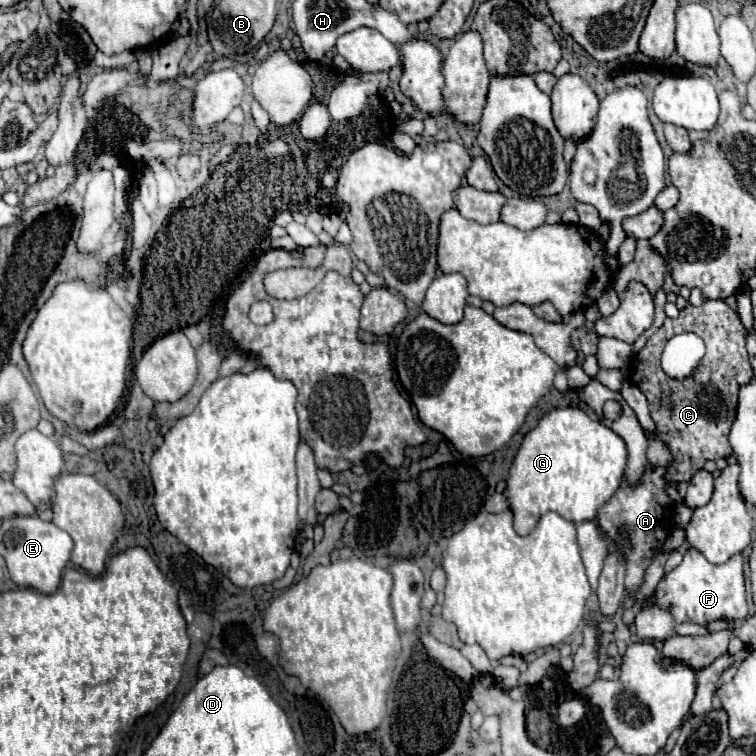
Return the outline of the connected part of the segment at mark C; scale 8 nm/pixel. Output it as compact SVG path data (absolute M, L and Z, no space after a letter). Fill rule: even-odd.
M706 300L702 306L686 304L678 318L666 318L658 332L648 338L646 346L634 354L630 362L630 380L648 398L658 438L664 440L672 452L672 464L668 464L664 480L676 484L690 482L694 472L700 470L706 460L728 458L732 454L728 432L736 418L738 388L748 384L752 376L754 374L746 352L746 328L724 300ZM682 332L698 334L706 344L706 354L688 378L674 380L664 374L660 356L664 344Z

